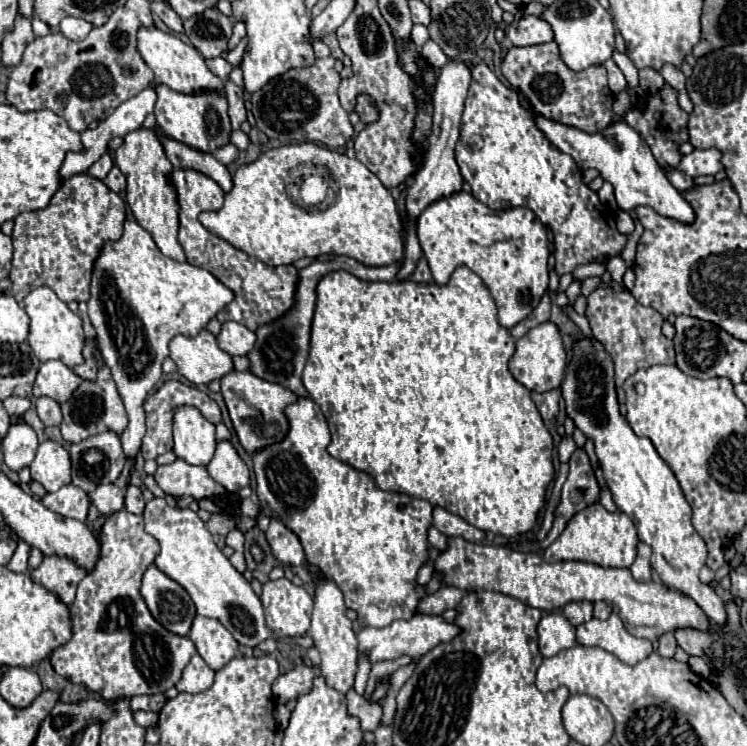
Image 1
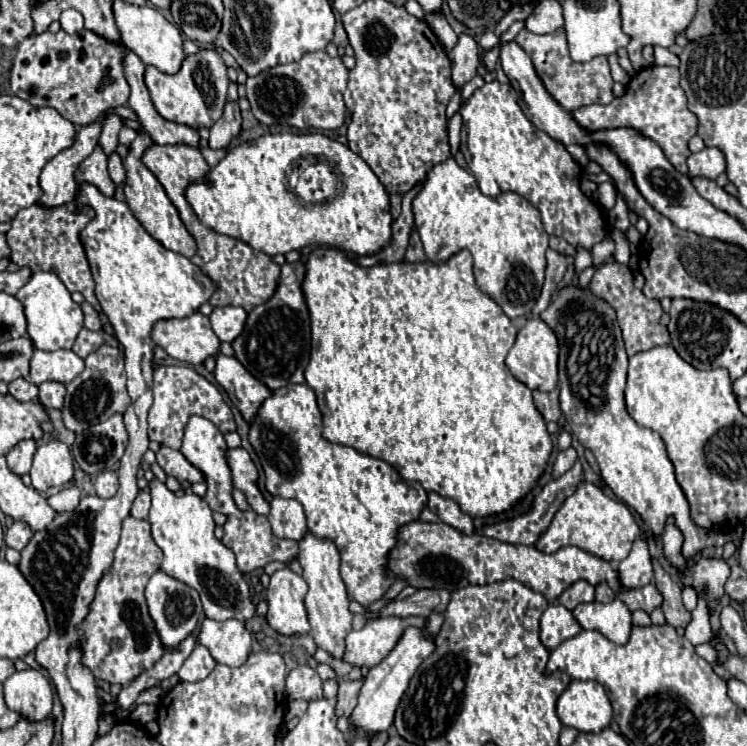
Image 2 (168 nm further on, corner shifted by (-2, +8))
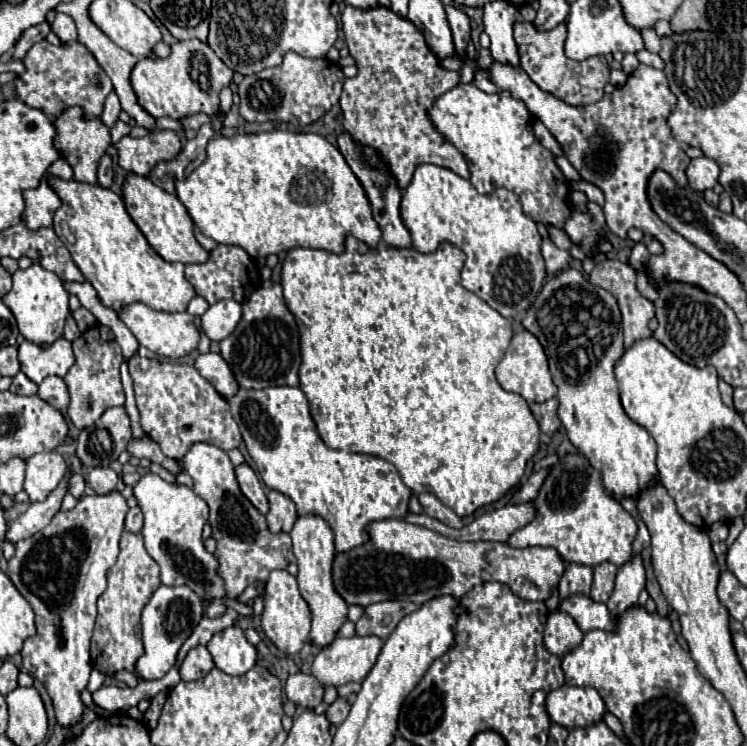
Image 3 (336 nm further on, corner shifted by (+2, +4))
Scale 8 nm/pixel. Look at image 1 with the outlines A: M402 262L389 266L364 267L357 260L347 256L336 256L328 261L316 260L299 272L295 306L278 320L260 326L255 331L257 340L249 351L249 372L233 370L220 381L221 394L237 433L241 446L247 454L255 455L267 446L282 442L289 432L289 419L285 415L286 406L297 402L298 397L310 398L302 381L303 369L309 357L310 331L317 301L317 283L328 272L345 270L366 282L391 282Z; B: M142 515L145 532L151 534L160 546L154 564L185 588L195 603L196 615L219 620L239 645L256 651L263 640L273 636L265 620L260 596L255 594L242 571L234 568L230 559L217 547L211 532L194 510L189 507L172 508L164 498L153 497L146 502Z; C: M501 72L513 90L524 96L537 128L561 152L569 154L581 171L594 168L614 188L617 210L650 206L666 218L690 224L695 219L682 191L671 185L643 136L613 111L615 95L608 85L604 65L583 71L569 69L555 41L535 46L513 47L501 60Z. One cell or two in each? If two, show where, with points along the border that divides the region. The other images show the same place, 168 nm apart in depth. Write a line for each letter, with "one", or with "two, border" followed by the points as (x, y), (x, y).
A: two, border (249, 371), (268, 381), (275, 381), (280, 385), (284, 385), (298, 396)
B: one
C: two, border (534, 115), (541, 115), (548, 119), (559, 121), (587, 133), (601, 131), (616, 118)

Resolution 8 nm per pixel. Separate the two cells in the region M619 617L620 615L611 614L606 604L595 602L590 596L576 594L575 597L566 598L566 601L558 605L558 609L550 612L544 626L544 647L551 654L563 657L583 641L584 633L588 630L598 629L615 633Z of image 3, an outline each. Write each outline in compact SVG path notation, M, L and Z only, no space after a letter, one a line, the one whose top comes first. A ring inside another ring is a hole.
M576 594L575 597L566 598L558 609L569 614L584 633L596 629L612 633L617 630L620 615L611 614L606 604L595 602L590 596Z
M560 609L550 612L543 632L543 644L548 652L563 657L577 647L583 638L584 632L569 614Z

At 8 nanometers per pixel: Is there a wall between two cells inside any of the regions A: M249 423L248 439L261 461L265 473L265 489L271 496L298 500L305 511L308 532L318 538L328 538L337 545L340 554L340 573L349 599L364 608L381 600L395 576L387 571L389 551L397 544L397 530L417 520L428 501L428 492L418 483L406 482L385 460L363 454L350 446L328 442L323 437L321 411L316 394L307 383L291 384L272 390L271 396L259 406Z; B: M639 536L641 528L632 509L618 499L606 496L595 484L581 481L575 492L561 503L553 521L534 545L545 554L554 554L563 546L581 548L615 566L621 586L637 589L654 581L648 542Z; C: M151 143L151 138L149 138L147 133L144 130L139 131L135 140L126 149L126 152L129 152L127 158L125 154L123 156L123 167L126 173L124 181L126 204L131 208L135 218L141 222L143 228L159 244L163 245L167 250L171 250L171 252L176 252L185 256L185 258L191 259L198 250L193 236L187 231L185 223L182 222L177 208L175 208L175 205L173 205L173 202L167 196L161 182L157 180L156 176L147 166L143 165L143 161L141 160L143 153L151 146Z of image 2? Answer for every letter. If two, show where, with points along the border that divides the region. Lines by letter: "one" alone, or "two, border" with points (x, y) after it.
A: one
B: two, border (639, 537), (632, 543), (626, 556), (615, 566)
C: one

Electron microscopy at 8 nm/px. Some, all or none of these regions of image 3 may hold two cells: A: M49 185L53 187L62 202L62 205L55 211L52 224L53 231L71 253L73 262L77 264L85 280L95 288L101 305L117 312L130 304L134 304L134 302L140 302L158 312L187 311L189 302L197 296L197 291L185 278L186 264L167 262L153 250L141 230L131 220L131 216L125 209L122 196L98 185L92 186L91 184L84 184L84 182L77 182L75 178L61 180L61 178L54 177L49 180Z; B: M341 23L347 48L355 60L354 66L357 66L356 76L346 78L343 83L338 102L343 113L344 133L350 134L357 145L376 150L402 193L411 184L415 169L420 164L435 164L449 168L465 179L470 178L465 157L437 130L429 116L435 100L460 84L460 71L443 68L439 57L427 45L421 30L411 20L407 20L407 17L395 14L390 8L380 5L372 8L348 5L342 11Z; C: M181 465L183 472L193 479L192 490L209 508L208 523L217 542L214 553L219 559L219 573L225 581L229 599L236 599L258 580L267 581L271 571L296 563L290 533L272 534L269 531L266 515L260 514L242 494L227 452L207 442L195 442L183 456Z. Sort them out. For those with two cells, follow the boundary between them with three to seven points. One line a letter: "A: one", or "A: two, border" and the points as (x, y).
A: one
B: one
C: one

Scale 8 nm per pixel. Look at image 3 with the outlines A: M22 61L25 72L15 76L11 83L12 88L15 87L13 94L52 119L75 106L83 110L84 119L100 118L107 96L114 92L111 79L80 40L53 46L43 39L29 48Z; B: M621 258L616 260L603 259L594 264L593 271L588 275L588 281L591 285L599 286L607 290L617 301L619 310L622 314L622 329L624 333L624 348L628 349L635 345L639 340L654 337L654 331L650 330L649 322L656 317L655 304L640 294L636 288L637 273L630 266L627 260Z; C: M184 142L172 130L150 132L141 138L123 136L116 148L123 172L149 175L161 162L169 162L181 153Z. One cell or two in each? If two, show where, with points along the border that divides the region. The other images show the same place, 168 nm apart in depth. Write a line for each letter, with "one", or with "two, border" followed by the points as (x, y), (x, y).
A: one
B: one
C: one

